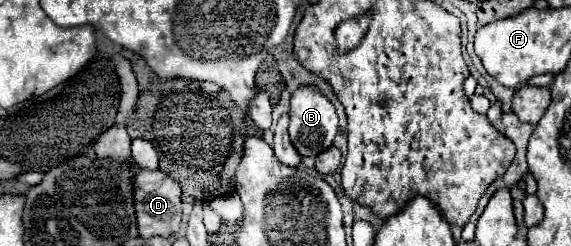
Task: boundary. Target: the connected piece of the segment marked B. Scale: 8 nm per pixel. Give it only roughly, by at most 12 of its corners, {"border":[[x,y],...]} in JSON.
{"border":[[316,85],[290,99],[290,141],[300,155],[326,151],[338,115]]}

